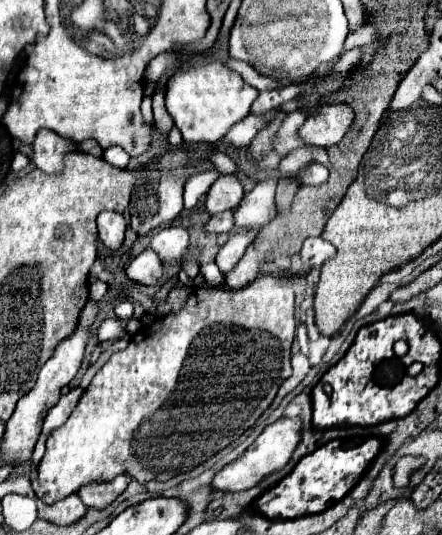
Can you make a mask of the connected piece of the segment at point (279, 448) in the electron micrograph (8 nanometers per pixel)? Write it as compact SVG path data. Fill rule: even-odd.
M284 417L284 419L278 419L276 423L268 425L260 435L258 439L248 447L248 451L236 459L234 463L226 465L212 481L212 487L214 489L220 489L220 491L246 491L246 489L252 489L256 487L264 477L280 471L286 467L286 463L290 461L292 453L296 451L298 443L300 443L300 435L302 435L302 421L298 417Z

